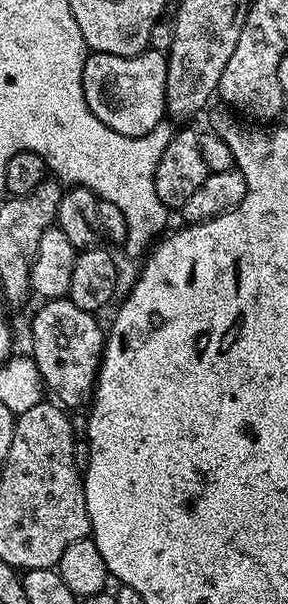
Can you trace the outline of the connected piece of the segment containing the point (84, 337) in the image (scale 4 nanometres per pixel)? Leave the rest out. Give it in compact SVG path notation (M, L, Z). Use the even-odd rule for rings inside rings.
M68 297L52 299L50 306L53 307L49 314L39 311L29 326L29 334L33 337L31 357L39 368L44 389L48 393L50 390L62 407L84 407L94 387L103 353L103 326L93 319L96 317L90 311L79 308Z

